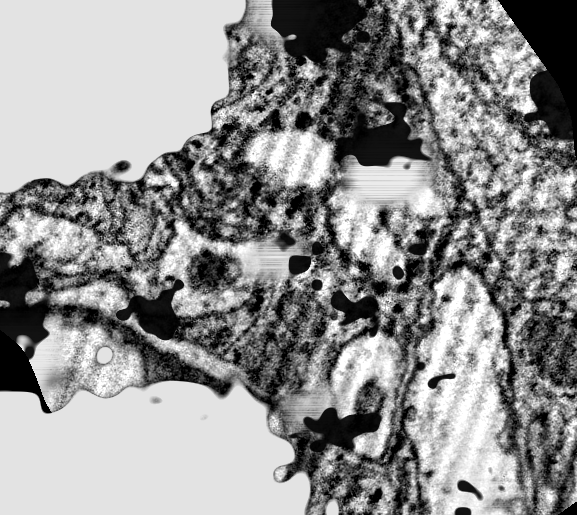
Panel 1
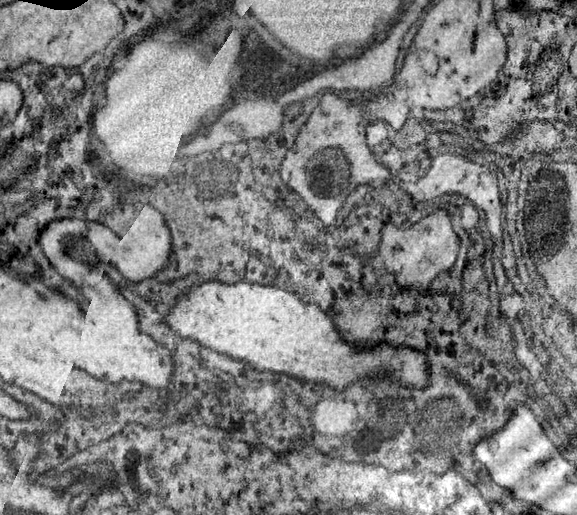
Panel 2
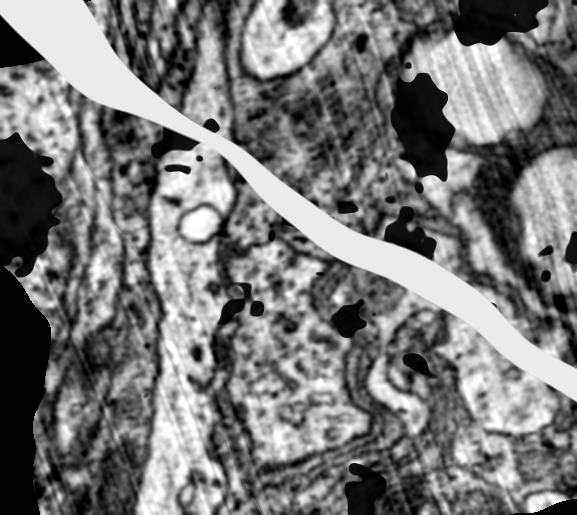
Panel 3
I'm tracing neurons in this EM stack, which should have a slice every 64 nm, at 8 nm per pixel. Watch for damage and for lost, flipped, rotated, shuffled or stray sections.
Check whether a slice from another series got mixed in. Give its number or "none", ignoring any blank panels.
none

